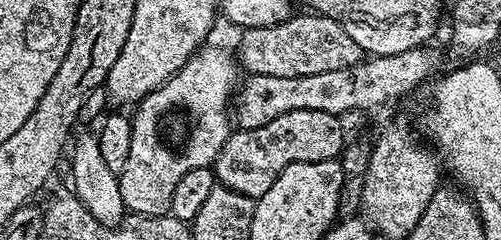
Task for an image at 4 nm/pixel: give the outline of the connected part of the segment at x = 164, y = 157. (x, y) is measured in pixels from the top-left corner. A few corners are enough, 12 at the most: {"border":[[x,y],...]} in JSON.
{"border":[[211,43],[132,113],[130,213],[166,215],[227,142],[239,60]]}

